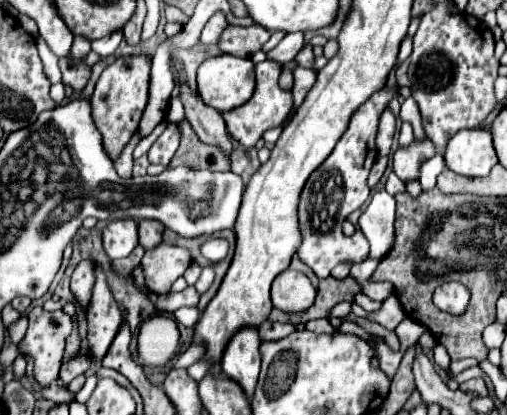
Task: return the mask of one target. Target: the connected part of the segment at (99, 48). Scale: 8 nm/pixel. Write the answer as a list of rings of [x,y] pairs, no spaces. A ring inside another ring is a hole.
[[[122,31],[110,33],[110,35],[94,41],[94,43],[92,43],[92,51],[100,53],[102,57],[108,57],[108,55],[112,55],[112,53],[116,51],[116,47],[120,45],[120,41],[122,41]]]

